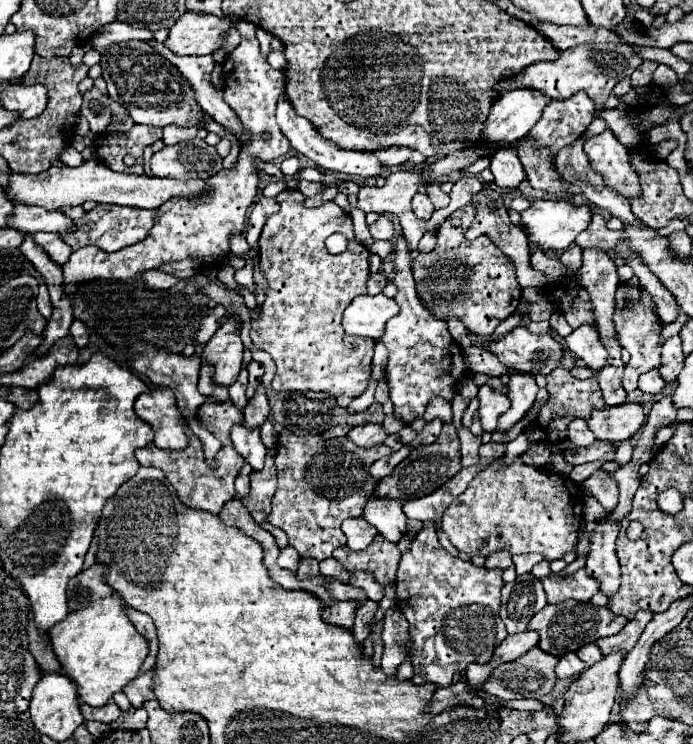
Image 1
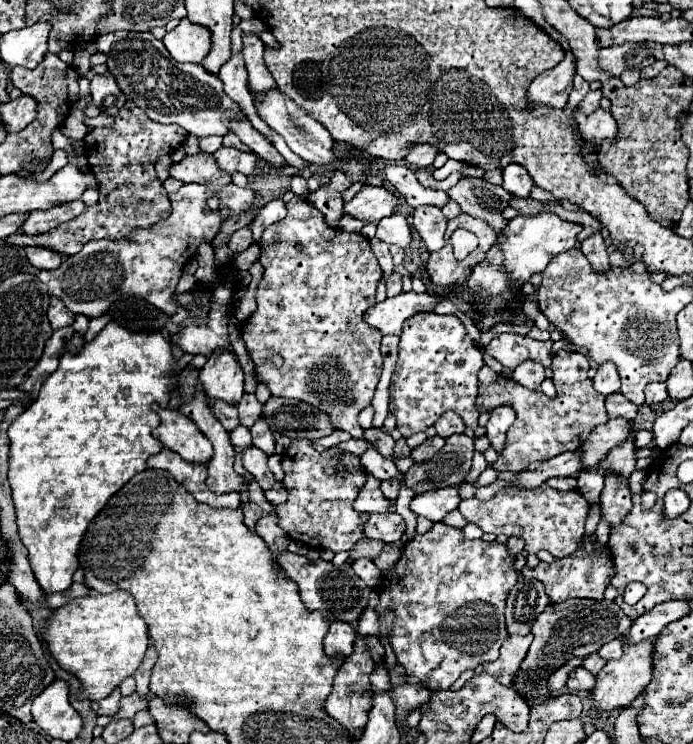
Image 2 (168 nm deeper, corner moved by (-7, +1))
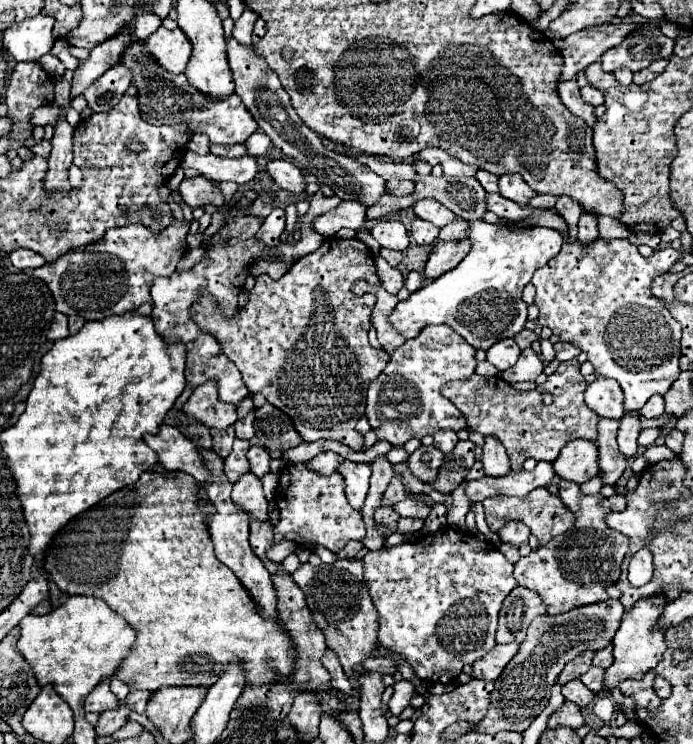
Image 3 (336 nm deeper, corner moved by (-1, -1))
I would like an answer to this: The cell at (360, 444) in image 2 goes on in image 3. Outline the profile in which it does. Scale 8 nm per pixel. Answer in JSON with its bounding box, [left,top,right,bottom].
[309,452,345,474]

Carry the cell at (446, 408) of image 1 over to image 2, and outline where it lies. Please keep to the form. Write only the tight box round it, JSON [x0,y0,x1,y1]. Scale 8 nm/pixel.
[435,412,465,438]

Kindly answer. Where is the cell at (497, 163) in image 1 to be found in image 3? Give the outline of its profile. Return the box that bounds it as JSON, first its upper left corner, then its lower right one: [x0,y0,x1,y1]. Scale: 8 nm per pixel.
[499,174,535,206]

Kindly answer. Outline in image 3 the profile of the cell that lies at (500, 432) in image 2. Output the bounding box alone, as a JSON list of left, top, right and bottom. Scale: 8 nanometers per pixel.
[481,436,511,476]

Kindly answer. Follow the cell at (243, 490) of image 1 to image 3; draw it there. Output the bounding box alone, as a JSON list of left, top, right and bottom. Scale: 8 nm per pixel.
[249,518,277,574]

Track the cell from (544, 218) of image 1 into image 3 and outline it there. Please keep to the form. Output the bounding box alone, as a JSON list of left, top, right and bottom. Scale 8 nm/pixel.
[389,220,563,350]

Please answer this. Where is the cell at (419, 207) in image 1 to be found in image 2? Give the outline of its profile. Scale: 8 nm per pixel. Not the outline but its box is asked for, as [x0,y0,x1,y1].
[411,206,447,252]

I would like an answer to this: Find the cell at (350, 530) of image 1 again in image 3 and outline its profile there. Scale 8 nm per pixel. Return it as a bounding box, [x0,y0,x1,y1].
[397,518,423,534]

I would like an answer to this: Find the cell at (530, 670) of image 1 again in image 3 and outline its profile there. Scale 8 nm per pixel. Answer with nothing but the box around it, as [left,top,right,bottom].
[557,650,593,684]

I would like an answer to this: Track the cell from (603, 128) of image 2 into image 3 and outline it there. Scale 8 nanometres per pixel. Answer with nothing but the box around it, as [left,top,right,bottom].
[559,80,597,126]

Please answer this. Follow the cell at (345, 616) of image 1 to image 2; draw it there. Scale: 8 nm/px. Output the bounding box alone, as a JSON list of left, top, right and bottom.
[323,624,355,658]

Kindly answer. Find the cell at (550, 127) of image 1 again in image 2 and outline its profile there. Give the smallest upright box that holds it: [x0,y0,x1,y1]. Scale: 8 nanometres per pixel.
[579,90,603,114]

